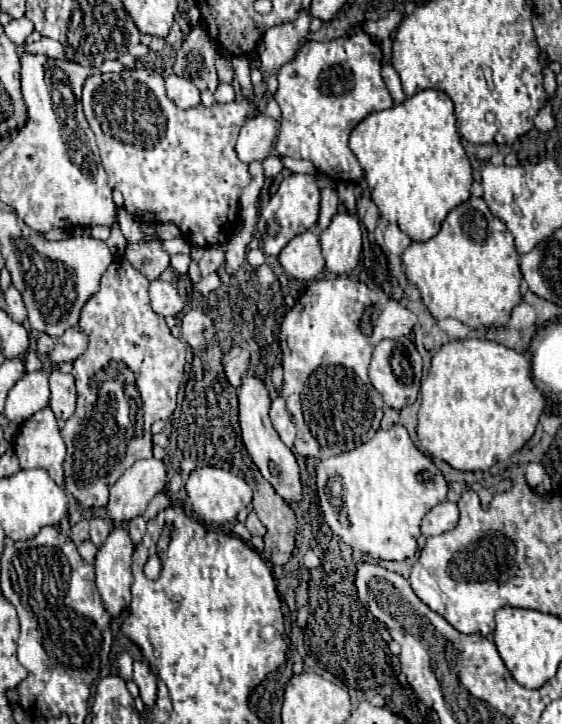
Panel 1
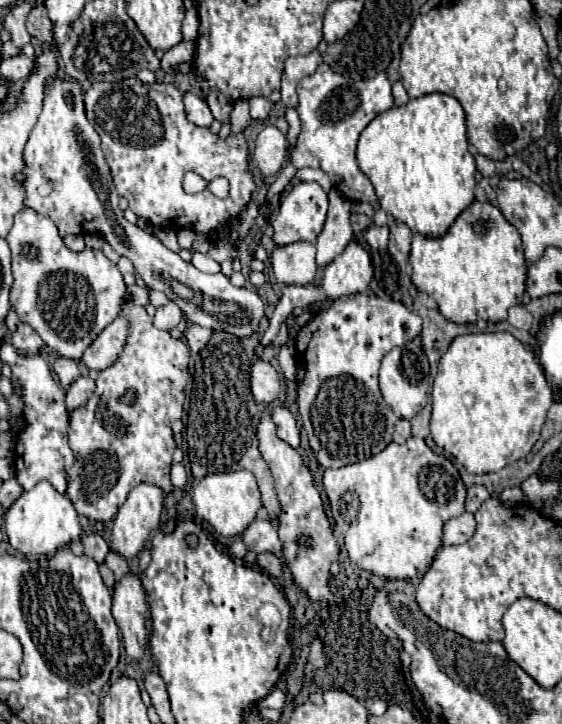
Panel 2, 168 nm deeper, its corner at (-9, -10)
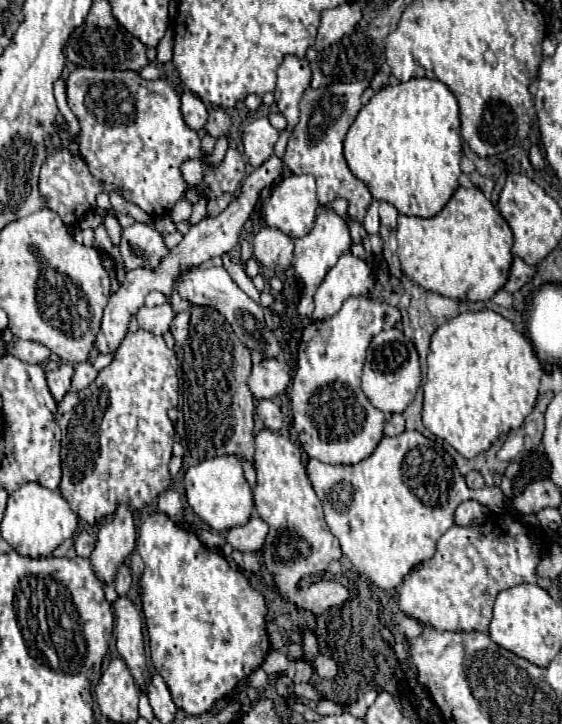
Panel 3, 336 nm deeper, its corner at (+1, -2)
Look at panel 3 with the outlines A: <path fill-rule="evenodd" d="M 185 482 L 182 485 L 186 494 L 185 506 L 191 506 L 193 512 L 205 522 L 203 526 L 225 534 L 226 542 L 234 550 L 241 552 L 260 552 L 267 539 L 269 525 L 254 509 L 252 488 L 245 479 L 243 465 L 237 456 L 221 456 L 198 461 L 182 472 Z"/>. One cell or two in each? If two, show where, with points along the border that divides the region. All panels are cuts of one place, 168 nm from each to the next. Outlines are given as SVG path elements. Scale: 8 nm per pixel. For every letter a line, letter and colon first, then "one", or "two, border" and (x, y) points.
A: two, border (255, 510), (247, 521), (231, 527), (224, 533)

